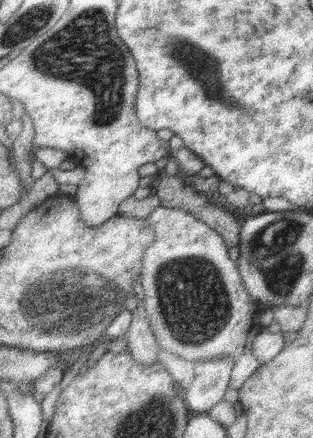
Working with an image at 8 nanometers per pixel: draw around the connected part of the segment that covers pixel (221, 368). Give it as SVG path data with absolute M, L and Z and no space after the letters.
M233 357L193 361L193 379L189 387L181 391L191 415L205 415L215 403L223 401L225 391L229 389L233 365Z

